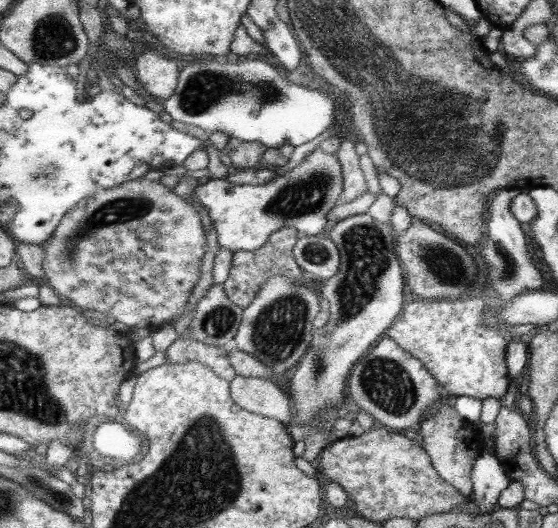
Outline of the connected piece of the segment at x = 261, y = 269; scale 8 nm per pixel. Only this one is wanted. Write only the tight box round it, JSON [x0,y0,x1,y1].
[222,227,317,308]

